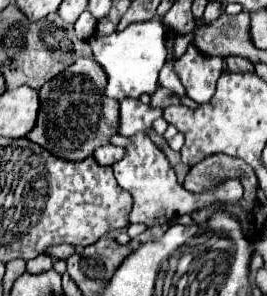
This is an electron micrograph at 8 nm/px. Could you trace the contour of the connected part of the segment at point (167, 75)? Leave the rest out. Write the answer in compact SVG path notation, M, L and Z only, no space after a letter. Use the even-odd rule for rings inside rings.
M165 64L165 66L163 66L163 70L161 70L161 74L159 74L159 84L161 84L163 88L173 90L173 92L179 94L179 96L185 94L185 88L181 86L181 80L177 78L177 74L175 74L175 70L173 70L171 64Z

